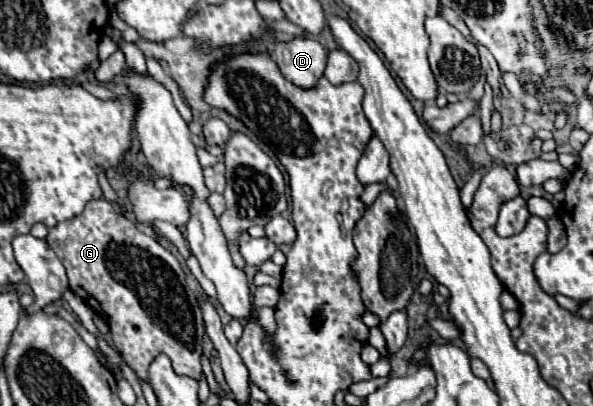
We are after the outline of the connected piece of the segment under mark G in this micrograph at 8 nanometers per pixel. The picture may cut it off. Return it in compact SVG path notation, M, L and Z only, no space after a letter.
M106 199L88 201L78 217L62 221L56 227L52 227L48 231L46 241L56 251L58 259L64 263L70 289L76 295L80 295L94 309L94 313L106 319L108 327L112 325L110 333L116 351L142 381L150 383L148 367L158 353L170 357L176 375L188 375L192 379L200 379L204 319L196 291L190 287L180 261L168 249L164 249L158 241L138 231L136 223L118 213Z

